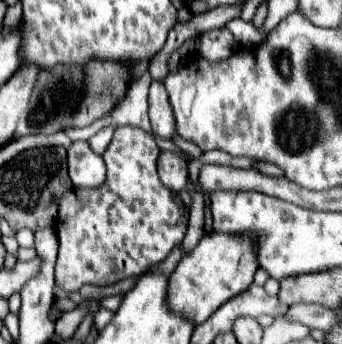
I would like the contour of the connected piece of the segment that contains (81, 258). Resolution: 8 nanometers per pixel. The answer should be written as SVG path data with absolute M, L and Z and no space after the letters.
M118 127L104 151L106 179L96 189L70 189L60 199L60 213L56 217L58 235L58 261L56 261L56 285L68 293L78 291L82 285L112 285L126 277L140 277L154 265L162 263L168 253L182 243L188 227L188 209L180 195L170 193L158 179L156 161L160 149L154 135L136 127Z

